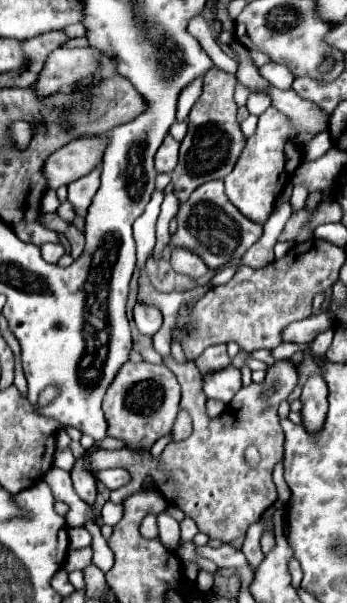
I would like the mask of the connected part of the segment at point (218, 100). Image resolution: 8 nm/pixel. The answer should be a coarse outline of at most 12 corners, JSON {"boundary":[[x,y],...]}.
{"boundary":[[215,65],[187,117],[173,193],[231,173],[245,147],[235,75]]}

